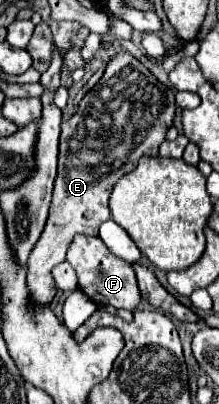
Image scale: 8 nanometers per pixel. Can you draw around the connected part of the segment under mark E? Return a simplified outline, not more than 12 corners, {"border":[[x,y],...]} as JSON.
{"border":[[129,51],[63,121],[27,285],[49,303],[75,235],[159,157],[175,93]]}

